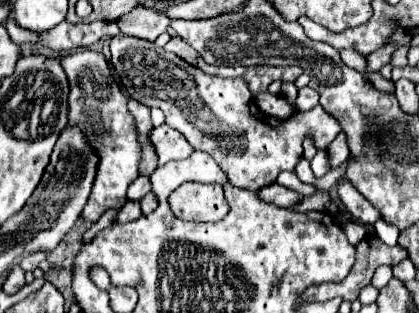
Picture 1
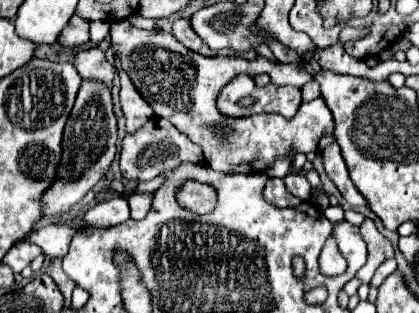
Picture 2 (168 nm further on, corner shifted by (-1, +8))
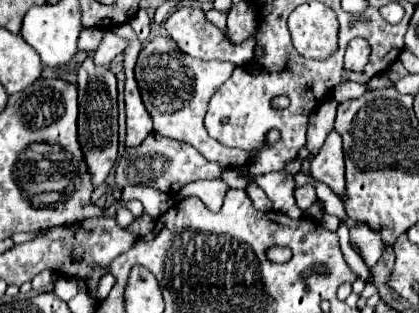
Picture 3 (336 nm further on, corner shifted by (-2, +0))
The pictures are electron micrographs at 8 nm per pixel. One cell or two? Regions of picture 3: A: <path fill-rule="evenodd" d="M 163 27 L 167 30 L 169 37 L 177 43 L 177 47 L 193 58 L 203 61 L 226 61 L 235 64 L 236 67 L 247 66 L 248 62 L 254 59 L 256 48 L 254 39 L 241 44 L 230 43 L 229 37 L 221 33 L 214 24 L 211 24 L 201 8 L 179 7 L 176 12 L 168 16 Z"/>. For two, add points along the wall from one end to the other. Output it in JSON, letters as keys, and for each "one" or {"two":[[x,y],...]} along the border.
{"A":"one"}

